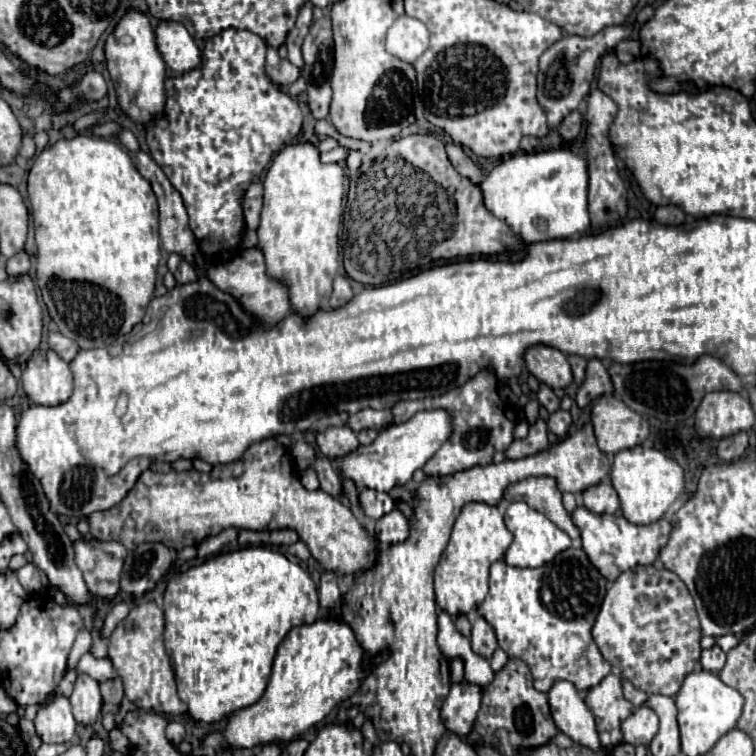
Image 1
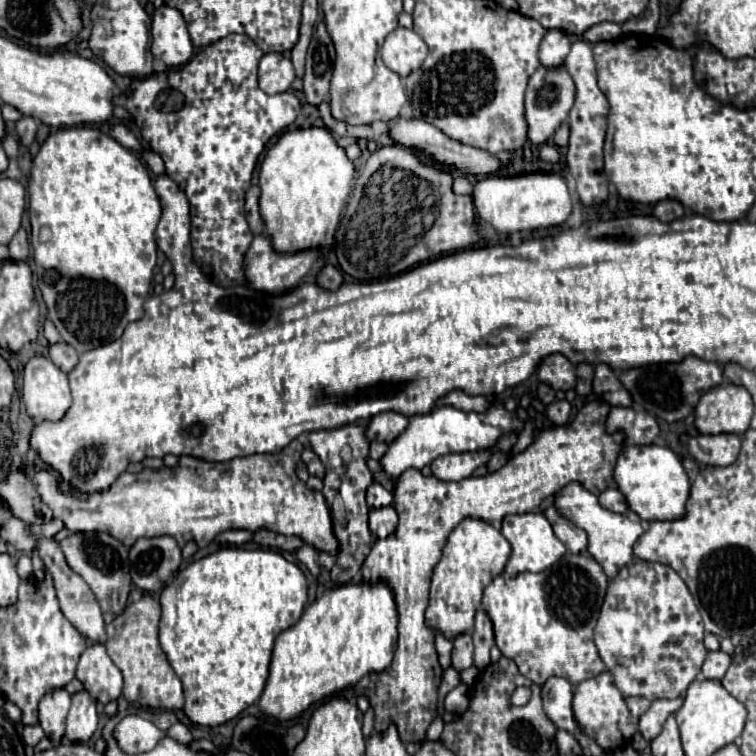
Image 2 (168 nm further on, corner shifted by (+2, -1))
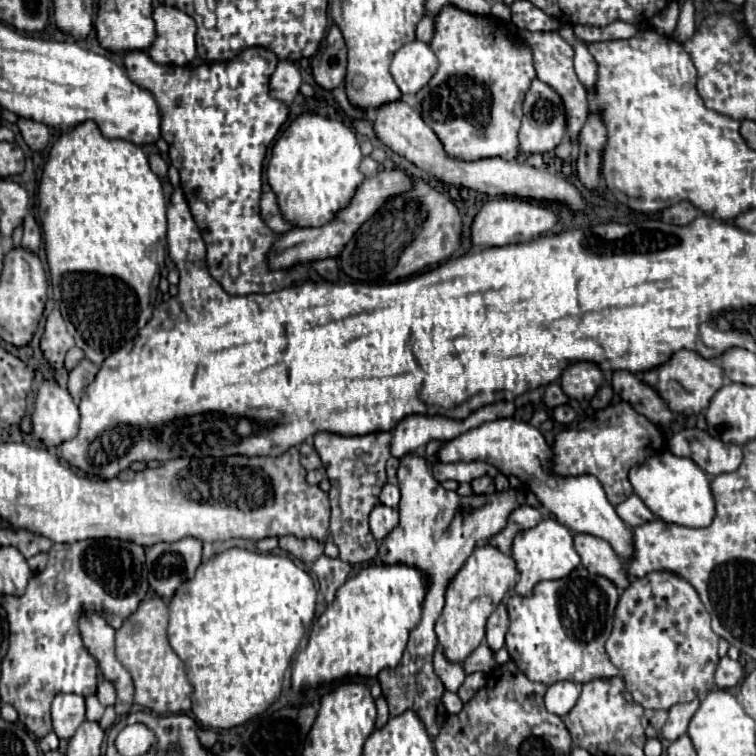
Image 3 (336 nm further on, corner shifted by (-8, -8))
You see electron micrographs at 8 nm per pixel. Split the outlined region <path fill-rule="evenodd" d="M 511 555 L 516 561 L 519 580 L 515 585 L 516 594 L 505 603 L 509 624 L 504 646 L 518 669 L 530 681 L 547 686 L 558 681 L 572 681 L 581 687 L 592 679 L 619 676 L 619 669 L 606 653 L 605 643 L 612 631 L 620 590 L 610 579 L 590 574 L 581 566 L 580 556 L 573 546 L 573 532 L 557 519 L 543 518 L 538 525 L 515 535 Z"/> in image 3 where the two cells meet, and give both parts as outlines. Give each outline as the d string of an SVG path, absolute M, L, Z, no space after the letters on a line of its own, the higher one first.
M543 518L538 525L517 533L511 547L511 555L519 571L515 592L523 596L531 595L539 581L562 579L581 566L580 556L573 546L573 532L553 518Z
M579 566L562 579L539 581L531 595L512 595L505 603L509 624L504 646L510 660L530 681L547 686L558 681L572 681L581 687L592 679L619 676L619 669L610 661L605 648L612 631L619 594L619 588L610 579L590 574L584 566Z

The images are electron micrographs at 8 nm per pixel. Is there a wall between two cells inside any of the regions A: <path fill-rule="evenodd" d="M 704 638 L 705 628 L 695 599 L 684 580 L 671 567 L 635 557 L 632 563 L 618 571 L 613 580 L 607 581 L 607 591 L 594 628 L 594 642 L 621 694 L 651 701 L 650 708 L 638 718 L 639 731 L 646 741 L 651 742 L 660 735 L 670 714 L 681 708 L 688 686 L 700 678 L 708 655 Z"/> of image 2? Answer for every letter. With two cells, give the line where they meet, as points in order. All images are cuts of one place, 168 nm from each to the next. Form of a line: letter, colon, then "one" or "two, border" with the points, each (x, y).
A: two, border (684, 695), (680, 694), (673, 698), (656, 698), (651, 701)

